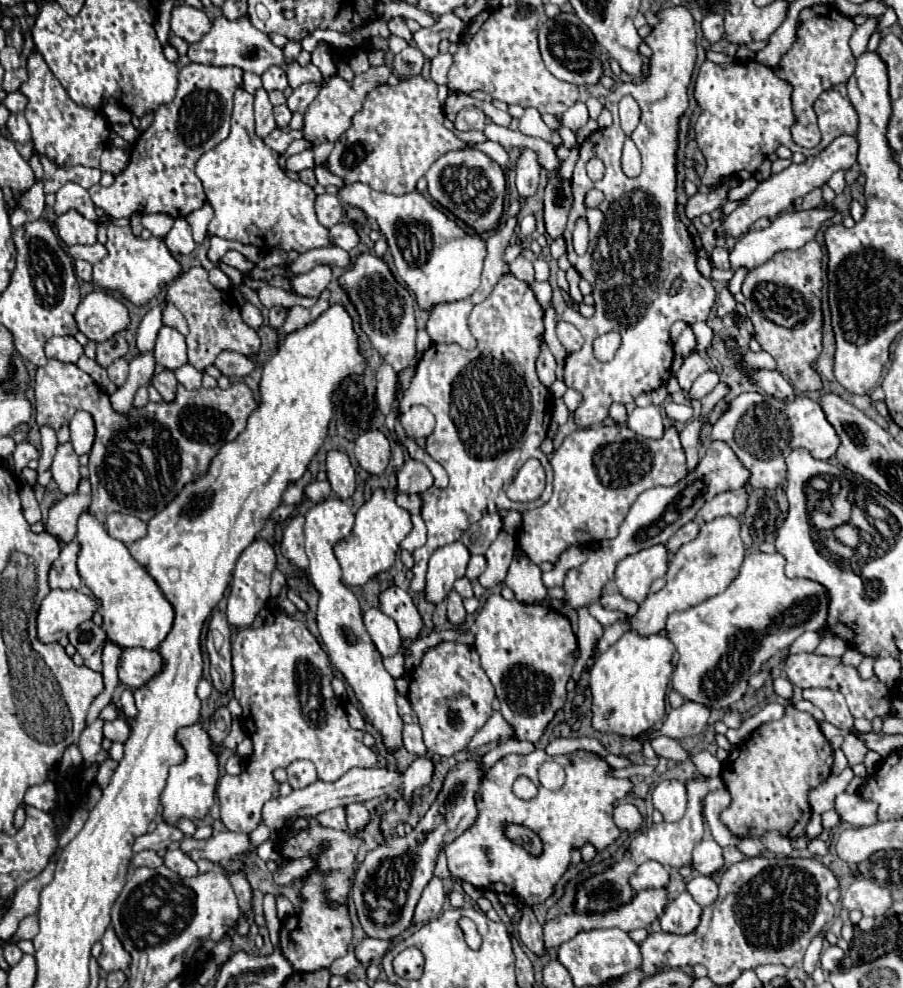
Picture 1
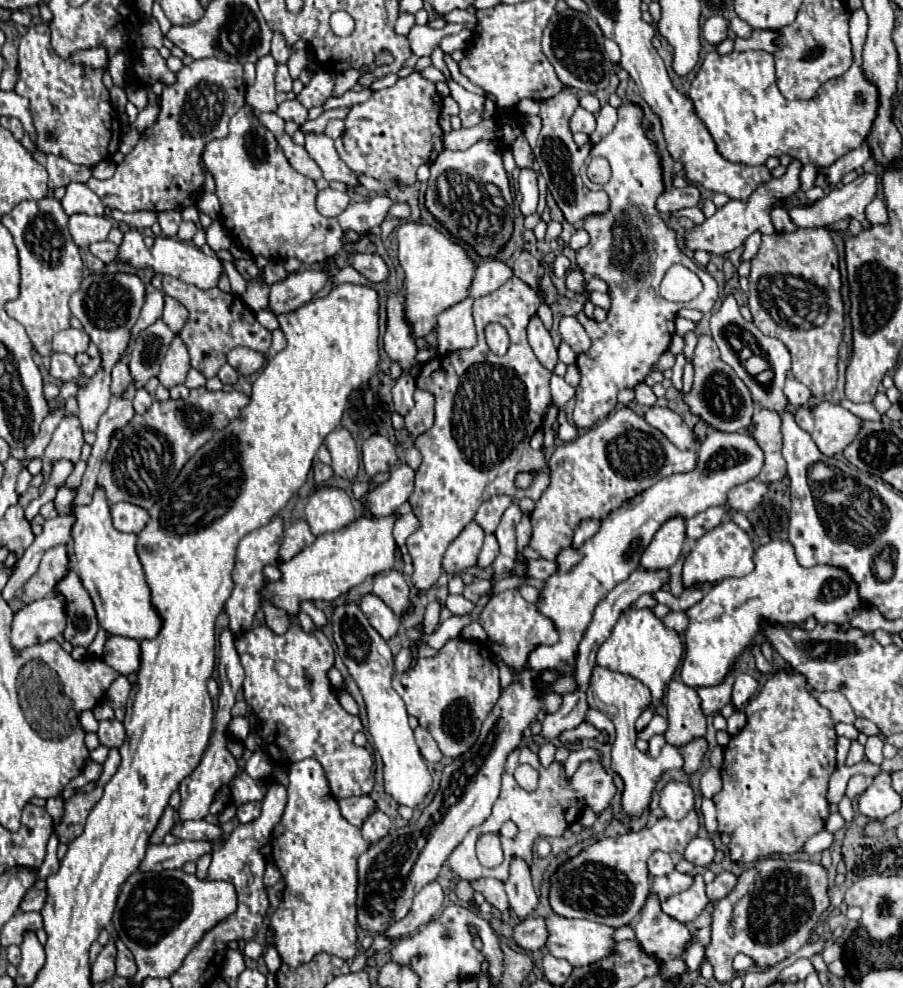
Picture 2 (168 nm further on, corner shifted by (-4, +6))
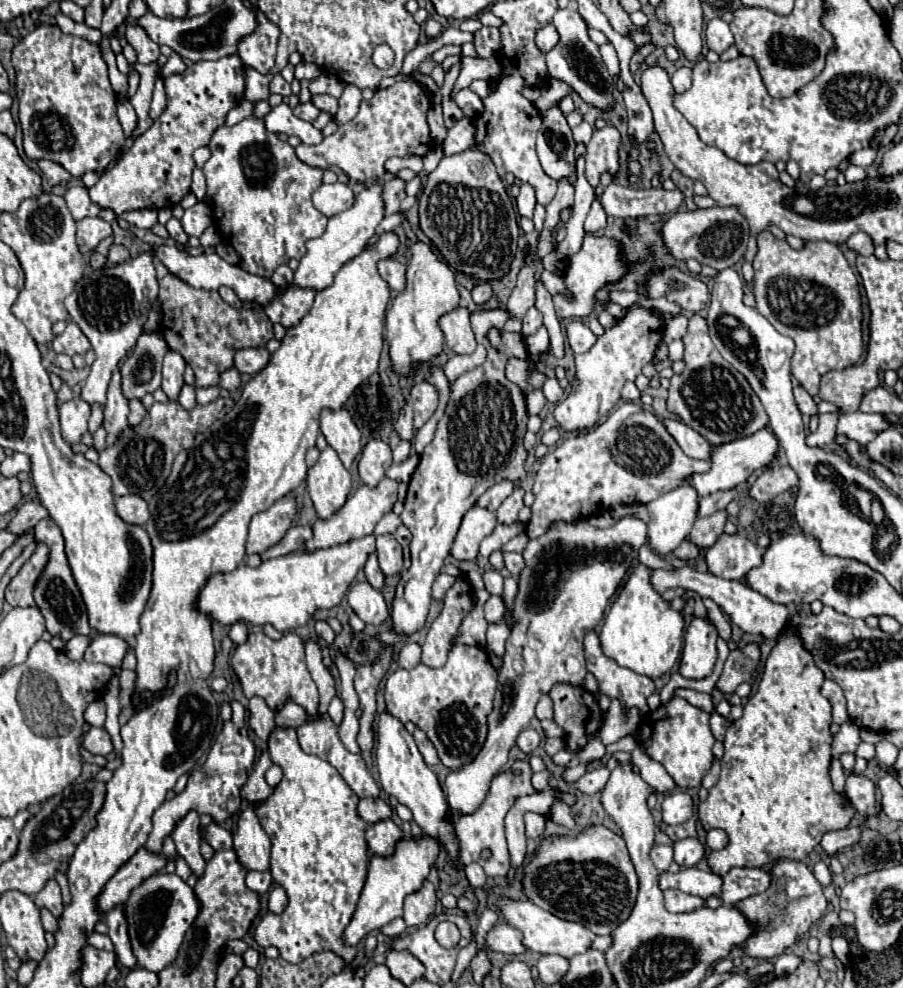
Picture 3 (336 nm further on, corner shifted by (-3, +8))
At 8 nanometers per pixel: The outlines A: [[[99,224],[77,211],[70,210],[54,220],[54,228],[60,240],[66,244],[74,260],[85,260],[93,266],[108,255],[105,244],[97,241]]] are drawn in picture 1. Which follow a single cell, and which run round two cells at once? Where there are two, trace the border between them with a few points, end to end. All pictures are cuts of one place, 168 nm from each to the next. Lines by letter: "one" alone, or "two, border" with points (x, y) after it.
A: two, border (97, 242), (93, 244), (72, 244), (67, 247)

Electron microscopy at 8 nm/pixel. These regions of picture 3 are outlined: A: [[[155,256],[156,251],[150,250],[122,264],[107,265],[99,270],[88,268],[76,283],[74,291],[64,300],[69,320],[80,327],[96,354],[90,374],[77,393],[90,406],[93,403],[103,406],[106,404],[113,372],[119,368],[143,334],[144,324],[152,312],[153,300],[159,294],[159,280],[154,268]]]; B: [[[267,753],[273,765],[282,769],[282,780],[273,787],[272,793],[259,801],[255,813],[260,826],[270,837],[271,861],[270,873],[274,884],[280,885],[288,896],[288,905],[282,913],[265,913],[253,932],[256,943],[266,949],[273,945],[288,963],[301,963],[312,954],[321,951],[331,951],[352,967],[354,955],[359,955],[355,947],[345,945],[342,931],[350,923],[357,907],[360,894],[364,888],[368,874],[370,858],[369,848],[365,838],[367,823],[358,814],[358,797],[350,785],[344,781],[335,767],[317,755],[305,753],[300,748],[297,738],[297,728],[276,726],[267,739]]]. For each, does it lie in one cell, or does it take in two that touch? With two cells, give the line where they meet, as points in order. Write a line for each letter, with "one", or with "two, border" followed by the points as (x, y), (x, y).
A: one
B: one

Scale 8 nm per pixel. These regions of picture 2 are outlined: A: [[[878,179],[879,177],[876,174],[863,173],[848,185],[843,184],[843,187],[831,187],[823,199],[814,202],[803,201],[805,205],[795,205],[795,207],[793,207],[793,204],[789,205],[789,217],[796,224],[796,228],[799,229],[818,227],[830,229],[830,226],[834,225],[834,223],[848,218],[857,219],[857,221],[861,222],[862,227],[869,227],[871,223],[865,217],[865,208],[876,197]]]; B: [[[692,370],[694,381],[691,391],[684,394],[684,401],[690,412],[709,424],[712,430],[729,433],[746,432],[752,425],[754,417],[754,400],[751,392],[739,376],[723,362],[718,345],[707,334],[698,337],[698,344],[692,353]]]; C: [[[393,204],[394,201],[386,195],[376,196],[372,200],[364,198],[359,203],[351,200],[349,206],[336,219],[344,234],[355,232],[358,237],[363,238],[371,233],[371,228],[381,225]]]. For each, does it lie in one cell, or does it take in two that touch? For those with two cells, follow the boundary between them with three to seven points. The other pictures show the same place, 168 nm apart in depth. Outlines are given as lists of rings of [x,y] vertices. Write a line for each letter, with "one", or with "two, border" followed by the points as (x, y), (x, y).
A: one
B: one
C: one

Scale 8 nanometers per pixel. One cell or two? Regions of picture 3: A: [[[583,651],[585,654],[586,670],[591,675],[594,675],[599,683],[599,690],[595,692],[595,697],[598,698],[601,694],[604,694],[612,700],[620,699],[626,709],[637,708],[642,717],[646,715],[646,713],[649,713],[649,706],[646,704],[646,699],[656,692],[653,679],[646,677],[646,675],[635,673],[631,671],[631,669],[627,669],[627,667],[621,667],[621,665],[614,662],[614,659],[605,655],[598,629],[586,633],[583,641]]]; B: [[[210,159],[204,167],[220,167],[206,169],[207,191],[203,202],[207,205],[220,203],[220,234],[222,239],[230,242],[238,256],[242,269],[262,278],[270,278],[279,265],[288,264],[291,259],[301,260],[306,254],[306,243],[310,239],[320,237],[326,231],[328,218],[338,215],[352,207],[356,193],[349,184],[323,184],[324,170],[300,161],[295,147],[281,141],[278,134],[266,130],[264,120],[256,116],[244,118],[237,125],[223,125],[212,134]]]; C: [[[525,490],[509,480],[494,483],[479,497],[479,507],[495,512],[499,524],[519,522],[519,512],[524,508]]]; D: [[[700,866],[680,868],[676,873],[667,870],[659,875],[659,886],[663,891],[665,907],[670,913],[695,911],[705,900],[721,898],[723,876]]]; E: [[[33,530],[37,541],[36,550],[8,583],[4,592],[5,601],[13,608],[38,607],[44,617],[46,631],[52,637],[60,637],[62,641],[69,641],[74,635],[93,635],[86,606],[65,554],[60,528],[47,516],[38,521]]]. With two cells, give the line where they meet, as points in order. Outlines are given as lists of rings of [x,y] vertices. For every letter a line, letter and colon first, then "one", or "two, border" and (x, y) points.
A: one
B: two, border (323, 184), (311, 195), (311, 202), (325, 216), (329, 217)
C: two, border (515, 485), (505, 499), (495, 512)
D: two, border (663, 891), (666, 888), (677, 888), (705, 899)
E: two, border (37, 543), (42, 542), (48, 553), (45, 565), (33, 586), (32, 598), (35, 605)

